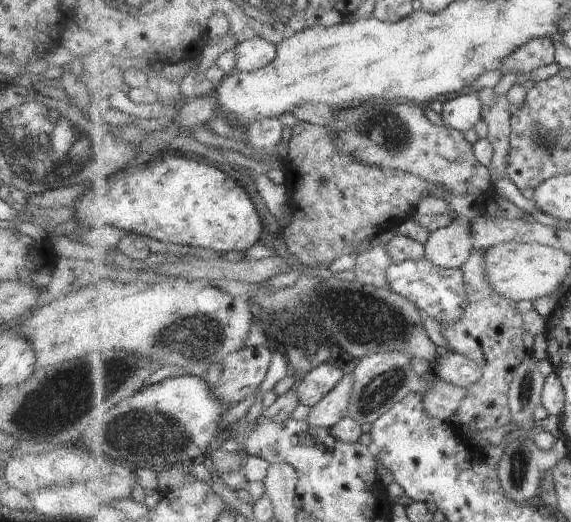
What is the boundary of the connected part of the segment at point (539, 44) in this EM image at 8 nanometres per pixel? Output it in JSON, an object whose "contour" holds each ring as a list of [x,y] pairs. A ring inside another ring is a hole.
{"contour":[[[537,38],[515,50],[501,68],[502,77],[507,72],[532,72],[540,66],[555,62],[555,43],[552,39]]]}

